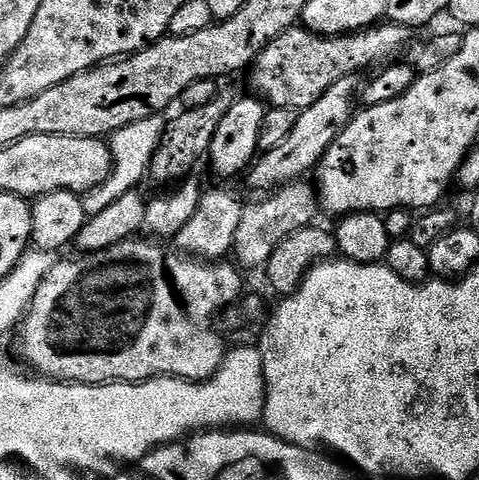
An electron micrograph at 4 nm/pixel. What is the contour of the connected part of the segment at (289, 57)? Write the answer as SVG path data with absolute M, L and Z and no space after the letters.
M380 23L371 25L357 33L345 33L341 37L323 37L319 33L309 31L306 27L296 27L277 35L255 56L249 66L251 73L251 85L256 94L270 107L289 107L296 111L302 111L313 107L333 83L340 81L342 77L355 77L358 72L375 61L391 56L397 52L407 40L413 37L412 30L406 25L394 23Z

